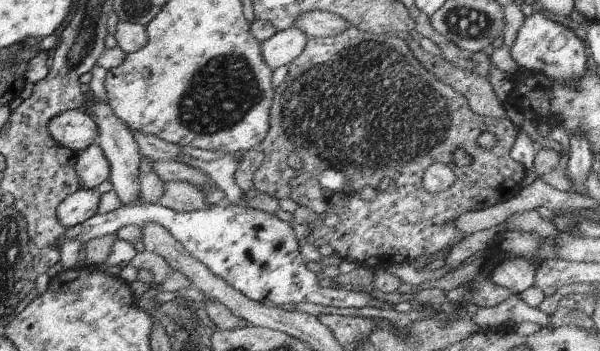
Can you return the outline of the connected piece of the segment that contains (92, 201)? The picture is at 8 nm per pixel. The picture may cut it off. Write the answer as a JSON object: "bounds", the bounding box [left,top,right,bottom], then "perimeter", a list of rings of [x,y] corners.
{"bounds":[58,188,100,229],"perimeter":[[[80,188],[58,205],[58,220],[66,229],[82,224],[97,213],[100,195],[97,188]]]}

